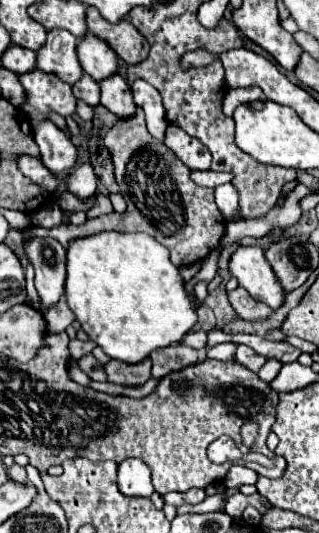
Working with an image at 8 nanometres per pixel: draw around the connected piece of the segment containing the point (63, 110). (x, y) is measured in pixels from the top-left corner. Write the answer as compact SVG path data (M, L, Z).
M33 70L29 74L19 76L19 80L27 92L27 100L21 108L27 116L45 120L47 112L57 112L63 118L75 112L77 98L73 96L71 86L61 82L57 76Z

